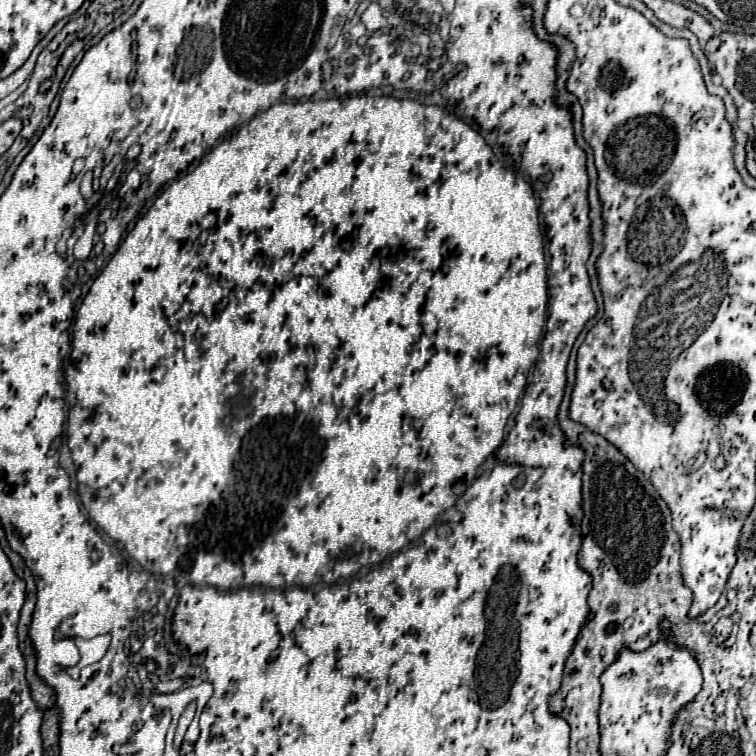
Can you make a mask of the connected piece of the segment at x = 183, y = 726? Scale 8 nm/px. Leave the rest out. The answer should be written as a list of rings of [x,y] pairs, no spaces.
[[[189,704],[187,710],[185,710],[185,712],[183,712],[183,714],[180,716],[178,722],[174,738],[174,744],[176,748],[182,747],[183,736],[185,735],[185,732],[195,715],[195,709],[190,709],[190,705],[191,704]]]

